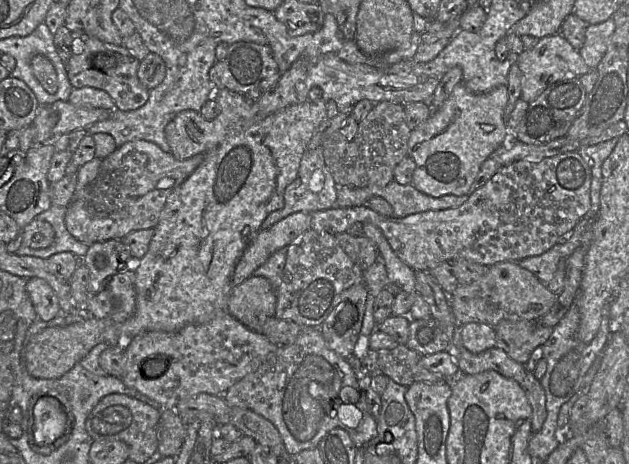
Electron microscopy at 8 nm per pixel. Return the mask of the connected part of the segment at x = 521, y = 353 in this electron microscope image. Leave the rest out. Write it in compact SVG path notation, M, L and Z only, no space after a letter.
M502 320L495 327L496 347L504 350L510 358L524 365L535 348L541 347L551 336L553 327L544 326L537 320Z

